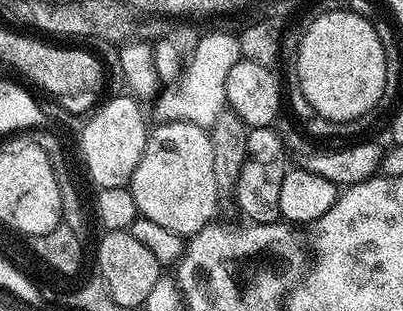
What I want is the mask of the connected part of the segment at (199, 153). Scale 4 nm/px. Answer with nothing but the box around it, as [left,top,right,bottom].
[129,121,219,237]

